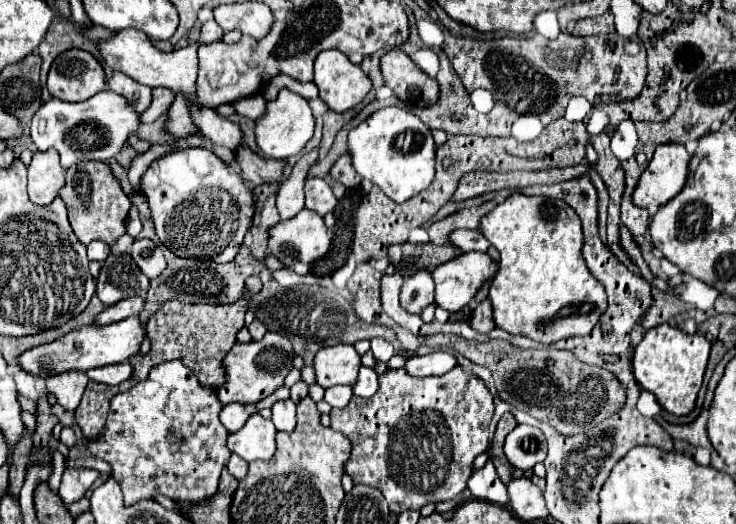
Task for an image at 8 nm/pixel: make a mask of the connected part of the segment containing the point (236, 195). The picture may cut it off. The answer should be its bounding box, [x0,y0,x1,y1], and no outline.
[140,147,254,261]

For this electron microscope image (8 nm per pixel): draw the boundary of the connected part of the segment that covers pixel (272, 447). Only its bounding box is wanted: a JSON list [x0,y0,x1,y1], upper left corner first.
[228,415,276,461]

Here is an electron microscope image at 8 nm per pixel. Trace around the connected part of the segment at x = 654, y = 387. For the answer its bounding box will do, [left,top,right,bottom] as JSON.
[632,323,710,415]

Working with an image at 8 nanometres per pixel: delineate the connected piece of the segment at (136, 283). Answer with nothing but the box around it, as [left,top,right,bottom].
[96,253,148,307]

